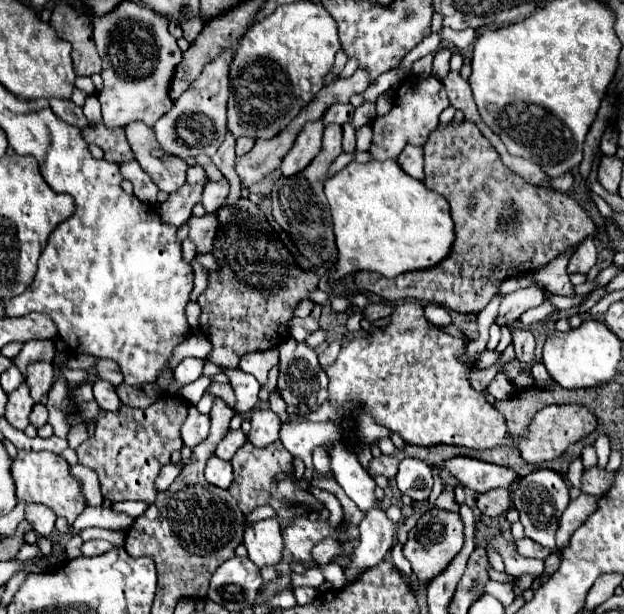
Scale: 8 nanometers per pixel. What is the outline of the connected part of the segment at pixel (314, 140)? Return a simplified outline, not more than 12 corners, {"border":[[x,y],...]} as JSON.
{"border":[[308,121],[280,163],[290,177],[322,147],[322,121]]}

